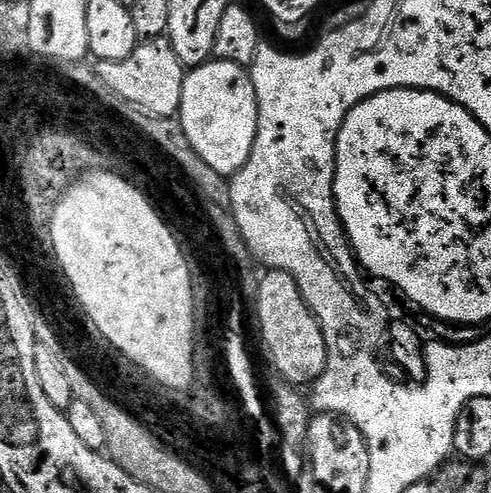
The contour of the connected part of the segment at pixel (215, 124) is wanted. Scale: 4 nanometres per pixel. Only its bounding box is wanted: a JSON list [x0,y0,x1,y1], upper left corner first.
[178,60,258,176]

